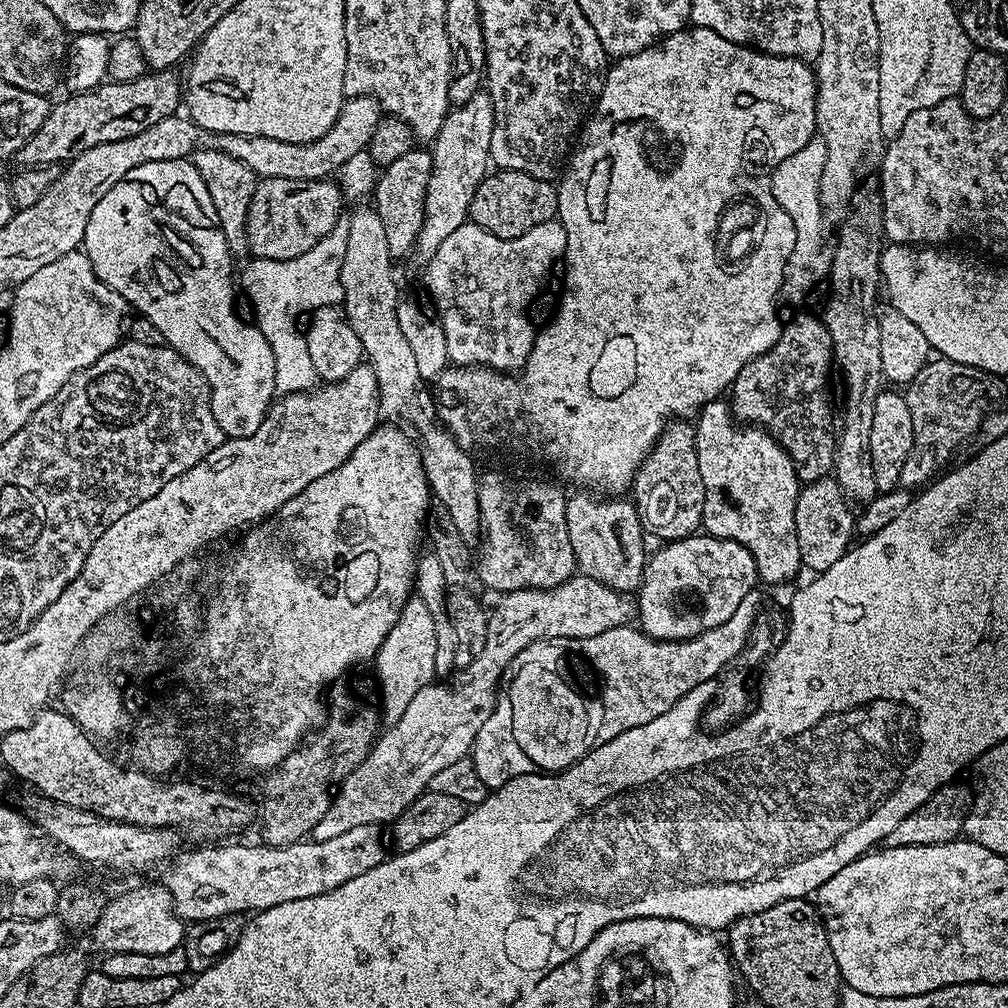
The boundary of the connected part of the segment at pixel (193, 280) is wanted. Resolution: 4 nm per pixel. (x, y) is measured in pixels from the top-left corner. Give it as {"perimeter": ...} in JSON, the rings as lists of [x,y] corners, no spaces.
{"perimeter":[[[185,158],[166,162],[146,162],[142,166],[134,166],[134,170],[130,170],[130,174],[126,174],[118,183],[110,186],[110,190],[106,190],[106,194],[102,194],[98,206],[94,206],[94,210],[90,214],[90,222],[86,222],[82,251],[88,255],[88,261],[96,277],[106,286],[110,286],[110,290],[117,292],[123,298],[125,305],[133,304],[137,308],[135,311],[155,326],[161,341],[204,375],[204,381],[208,384],[208,392],[212,395],[214,422],[218,422],[225,437],[230,440],[250,438],[250,434],[254,434],[258,430],[258,426],[262,426],[262,422],[268,416],[274,403],[274,397],[277,395],[274,350],[270,348],[270,342],[260,333],[260,329],[256,327],[255,323],[248,321],[247,324],[236,313],[236,300],[232,297],[234,272],[232,276],[232,268],[228,265],[228,259],[230,259],[228,243],[222,230],[217,226],[216,211],[210,202],[210,190],[206,190],[206,182],[202,182],[202,174],[198,174],[195,163],[191,159]]]}

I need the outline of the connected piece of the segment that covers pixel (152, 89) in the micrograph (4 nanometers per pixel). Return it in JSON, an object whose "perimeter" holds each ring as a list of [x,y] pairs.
{"perimeter":[[[152,70],[137,80],[105,82],[91,92],[78,92],[69,95],[69,100],[64,100],[61,104],[53,103],[49,107],[46,122],[42,122],[40,129],[16,151],[15,163],[20,163],[20,166],[60,166],[94,146],[118,142],[122,138],[134,138],[134,134],[150,130],[154,122],[162,122],[162,118],[177,115],[182,104],[182,80],[174,73],[176,72],[172,70]]]}

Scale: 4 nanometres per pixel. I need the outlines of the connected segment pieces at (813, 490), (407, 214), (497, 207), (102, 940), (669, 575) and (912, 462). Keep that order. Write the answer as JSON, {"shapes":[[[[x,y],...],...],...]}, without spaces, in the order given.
{"shapes":[[[[827,476],[801,487],[795,502],[795,533],[798,534],[800,562],[806,570],[814,574],[825,572],[851,547],[855,517],[849,507],[849,499],[833,477]]],[[[413,150],[402,154],[402,158],[383,165],[382,171],[375,181],[376,202],[374,202],[374,209],[378,218],[382,220],[383,229],[386,230],[389,254],[393,258],[404,256],[407,252],[409,255],[416,247],[416,239],[422,230],[422,222],[424,221],[424,199],[431,173],[431,151]]],[[[496,170],[485,176],[470,202],[468,215],[471,223],[484,228],[503,240],[518,238],[526,230],[534,230],[542,222],[556,216],[558,188],[551,180],[534,178],[518,170]]],[[[163,883],[144,884],[133,892],[113,895],[101,916],[90,929],[101,953],[134,952],[136,954],[170,954],[170,950],[181,947],[186,931],[185,921],[176,913],[170,890]]],[[[697,534],[684,540],[674,540],[660,546],[647,557],[643,580],[638,589],[639,627],[656,640],[689,640],[706,630],[714,630],[738,610],[738,602],[746,598],[758,584],[756,563],[742,546],[733,540],[720,540],[716,536]]],[[[929,359],[928,364],[922,366],[922,370],[918,370],[915,378],[906,385],[906,407],[913,419],[913,448],[904,459],[899,487],[916,490],[943,473],[949,467],[948,459],[959,450],[960,444],[981,431],[993,407],[992,400],[1004,396],[1004,384],[1001,377],[962,362]]]]}

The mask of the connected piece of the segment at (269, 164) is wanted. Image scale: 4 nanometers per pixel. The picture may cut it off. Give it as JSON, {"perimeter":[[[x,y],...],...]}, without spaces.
{"perimeter":[[[356,96],[345,99],[344,108],[334,122],[334,126],[322,138],[311,144],[287,144],[277,140],[267,140],[261,136],[255,137],[256,161],[251,161],[250,167],[257,177],[285,176],[299,180],[314,180],[328,178],[348,163],[353,154],[365,151],[374,130],[380,125],[382,109],[380,103],[372,96]]]}

